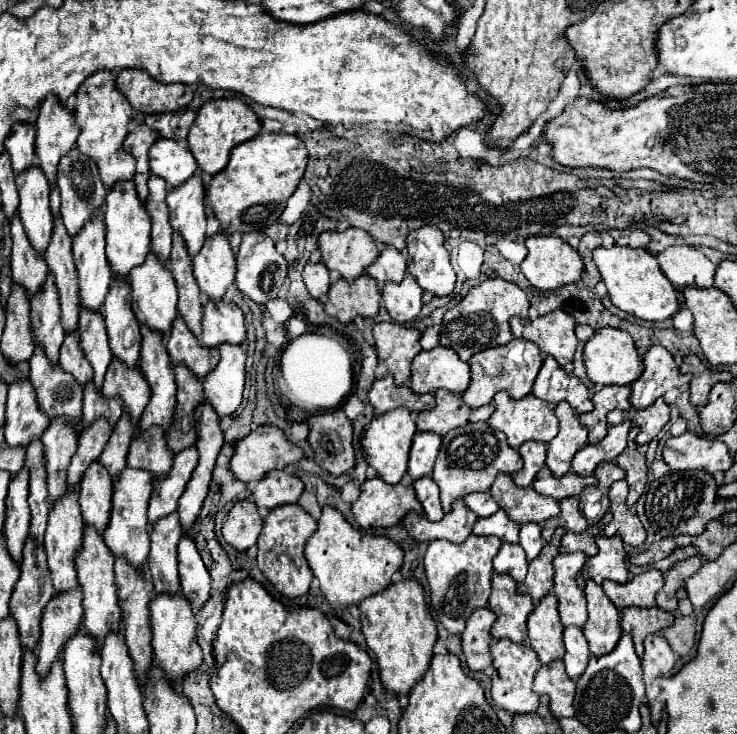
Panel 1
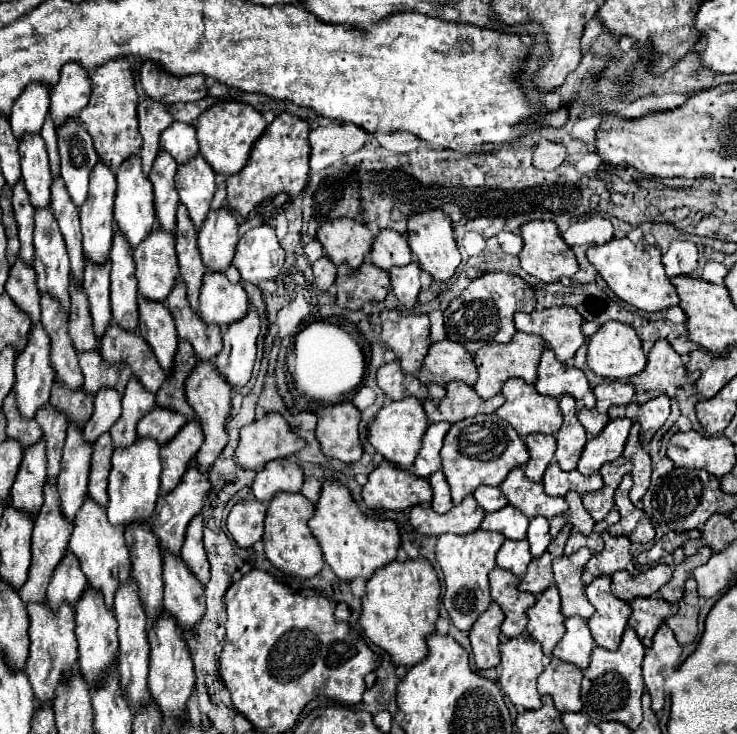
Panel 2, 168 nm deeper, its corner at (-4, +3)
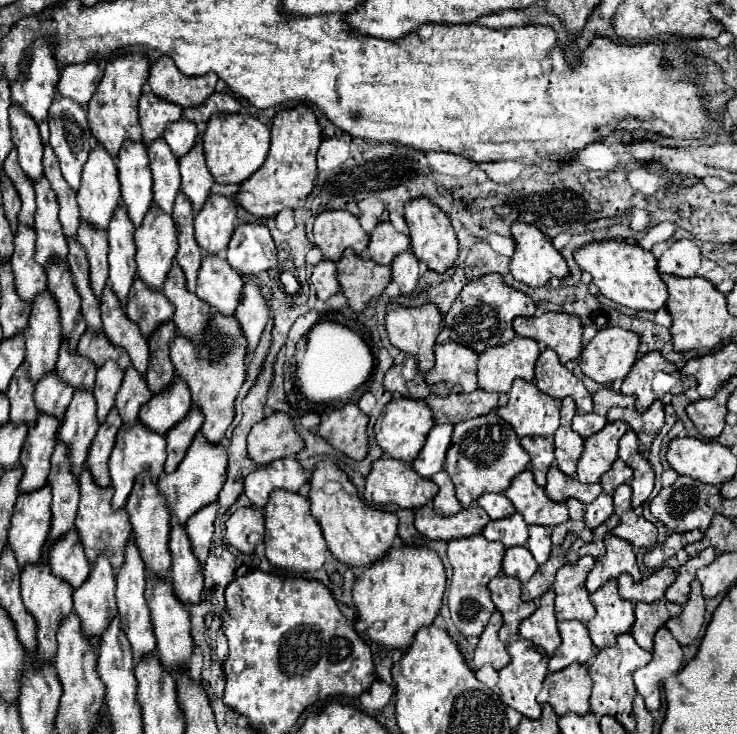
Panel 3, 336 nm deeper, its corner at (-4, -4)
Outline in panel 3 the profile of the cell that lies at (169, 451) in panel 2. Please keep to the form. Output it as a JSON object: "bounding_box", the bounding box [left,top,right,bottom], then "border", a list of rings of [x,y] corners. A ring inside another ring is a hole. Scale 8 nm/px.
{"bounding_box":[164,408,204,472],"border":[[[190,408],[190,416],[186,416],[186,420],[182,420],[182,424],[176,424],[174,428],[170,428],[170,432],[166,432],[166,462],[164,462],[164,472],[174,472],[176,466],[182,462],[182,458],[186,456],[188,446],[192,444],[192,438],[196,436],[196,432],[202,428],[204,416],[202,412],[198,412],[198,408]]]}

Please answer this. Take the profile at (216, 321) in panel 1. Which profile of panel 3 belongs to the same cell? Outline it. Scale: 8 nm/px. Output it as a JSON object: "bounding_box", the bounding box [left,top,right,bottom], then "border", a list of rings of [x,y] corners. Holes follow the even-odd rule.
{"bounding_box":[196,256,242,316],"border":[[[206,256],[202,260],[202,266],[198,270],[196,294],[224,316],[234,314],[242,286],[242,276],[234,272],[234,268],[230,268],[224,258]]]}

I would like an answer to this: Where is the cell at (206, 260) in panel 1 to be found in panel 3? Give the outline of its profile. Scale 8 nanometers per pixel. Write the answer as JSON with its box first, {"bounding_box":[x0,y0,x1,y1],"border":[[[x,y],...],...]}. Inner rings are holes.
{"bounding_box":[194,192,236,254],"border":[[[210,192],[206,204],[196,212],[194,218],[196,242],[206,254],[220,254],[230,242],[234,224],[236,224],[234,200],[224,194]]]}

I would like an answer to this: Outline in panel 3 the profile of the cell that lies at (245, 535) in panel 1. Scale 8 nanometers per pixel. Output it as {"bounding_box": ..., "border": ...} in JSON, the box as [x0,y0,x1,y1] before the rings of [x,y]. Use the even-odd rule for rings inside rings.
{"bounding_box":[228,508,264,554],"border":[[[240,508],[228,518],[228,542],[242,554],[252,554],[264,540],[264,512],[260,508]]]}

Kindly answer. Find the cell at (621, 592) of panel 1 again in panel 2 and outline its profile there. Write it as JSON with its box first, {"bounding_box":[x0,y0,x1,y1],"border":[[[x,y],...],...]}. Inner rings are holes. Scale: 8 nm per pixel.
{"bounding_box":[612,563,672,601],"border":[[[664,563],[632,577],[628,571],[618,571],[612,575],[612,593],[622,601],[632,601],[634,597],[652,597],[662,585],[672,579],[672,569]]]}

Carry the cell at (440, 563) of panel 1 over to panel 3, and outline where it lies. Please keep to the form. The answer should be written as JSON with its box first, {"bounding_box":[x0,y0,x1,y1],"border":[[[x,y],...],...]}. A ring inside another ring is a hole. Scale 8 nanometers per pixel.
{"bounding_box":[448,534,506,636],"border":[[[482,534],[468,536],[468,538],[456,538],[448,542],[448,560],[454,568],[452,584],[448,590],[448,606],[450,606],[452,622],[464,636],[480,636],[492,612],[496,610],[490,600],[488,580],[500,574],[504,552],[506,552],[506,546],[502,546],[500,542],[490,542]]]}

